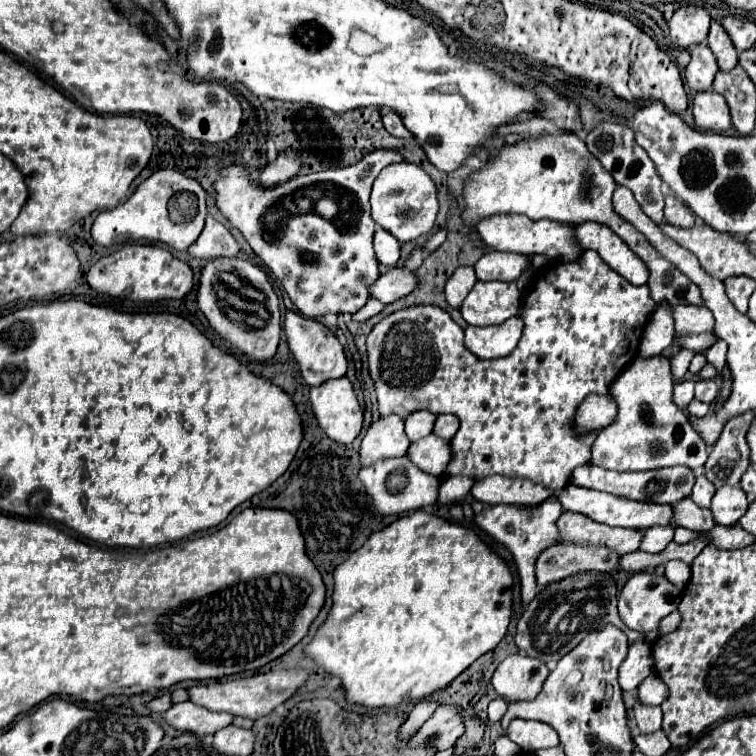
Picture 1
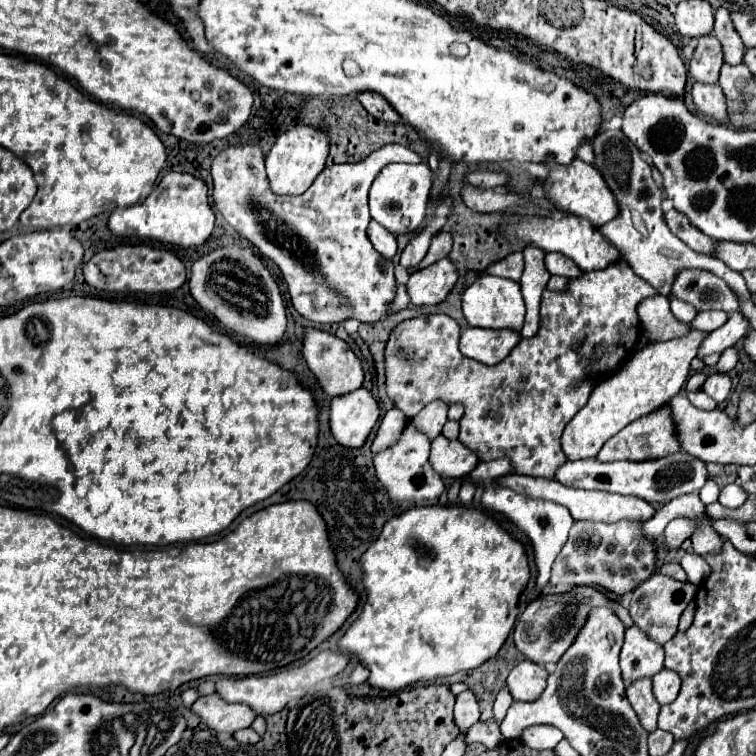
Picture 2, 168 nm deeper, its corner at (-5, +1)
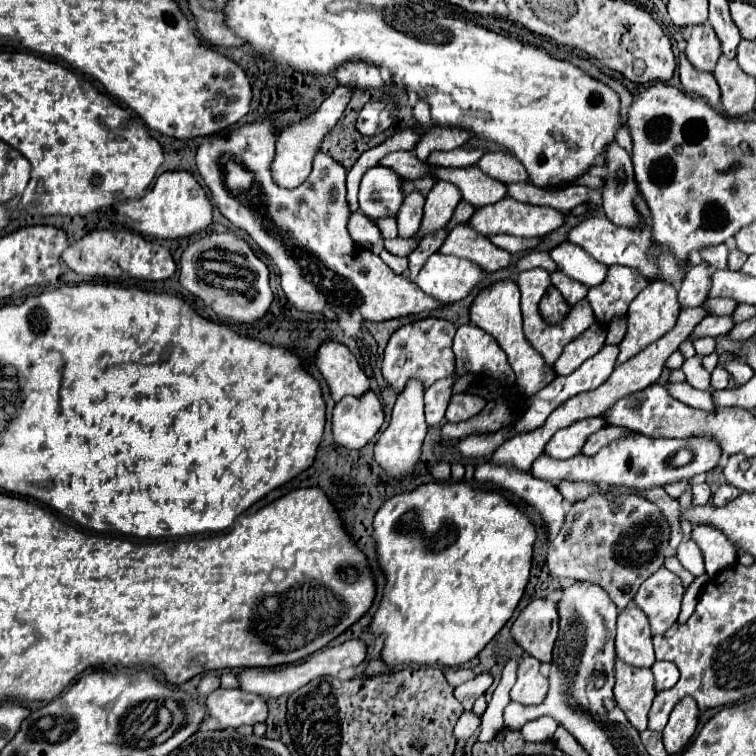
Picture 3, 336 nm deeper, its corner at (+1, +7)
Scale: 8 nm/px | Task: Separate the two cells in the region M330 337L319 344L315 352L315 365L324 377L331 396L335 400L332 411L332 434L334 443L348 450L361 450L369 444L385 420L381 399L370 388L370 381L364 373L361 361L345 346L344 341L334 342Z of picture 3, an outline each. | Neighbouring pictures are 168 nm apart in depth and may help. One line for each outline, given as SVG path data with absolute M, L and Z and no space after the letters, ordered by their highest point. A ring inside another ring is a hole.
M330 337L319 344L315 352L315 365L320 374L324 377L328 388L330 388L333 400L339 402L343 396L362 396L362 393L369 390L370 381L364 373L361 361L345 346L344 341L334 342L334 337Z
M371 389L362 396L343 396L332 411L334 443L348 450L369 444L385 420L381 399Z

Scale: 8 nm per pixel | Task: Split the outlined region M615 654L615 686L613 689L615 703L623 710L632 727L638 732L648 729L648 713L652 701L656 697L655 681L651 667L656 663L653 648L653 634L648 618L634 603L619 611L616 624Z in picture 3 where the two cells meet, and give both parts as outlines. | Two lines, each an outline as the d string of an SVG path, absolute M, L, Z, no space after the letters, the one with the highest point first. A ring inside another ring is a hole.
M634 603L619 611L615 654L617 659L637 669L651 669L656 663L648 618Z
M617 659L613 693L632 727L640 733L648 729L648 713L657 694L651 669L637 669Z

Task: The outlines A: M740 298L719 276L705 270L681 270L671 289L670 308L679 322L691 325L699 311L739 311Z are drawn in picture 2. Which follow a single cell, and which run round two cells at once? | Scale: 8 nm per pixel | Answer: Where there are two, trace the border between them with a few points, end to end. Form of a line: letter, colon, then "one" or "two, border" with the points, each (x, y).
A: two, border (671, 297), (687, 301), (699, 310)

